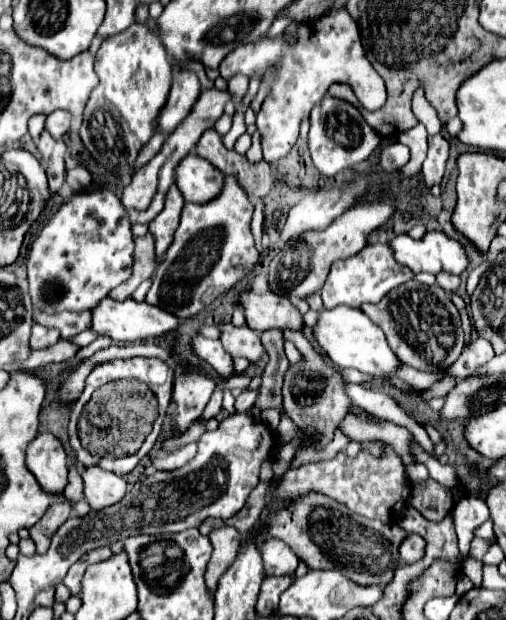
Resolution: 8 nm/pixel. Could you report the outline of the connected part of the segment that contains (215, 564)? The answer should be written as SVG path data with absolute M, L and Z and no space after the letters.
M223 526L219 530L213 530L209 534L209 540L213 544L213 556L207 566L207 586L211 592L215 592L219 576L235 560L235 554L237 554L239 542L241 542L241 534L233 526Z

